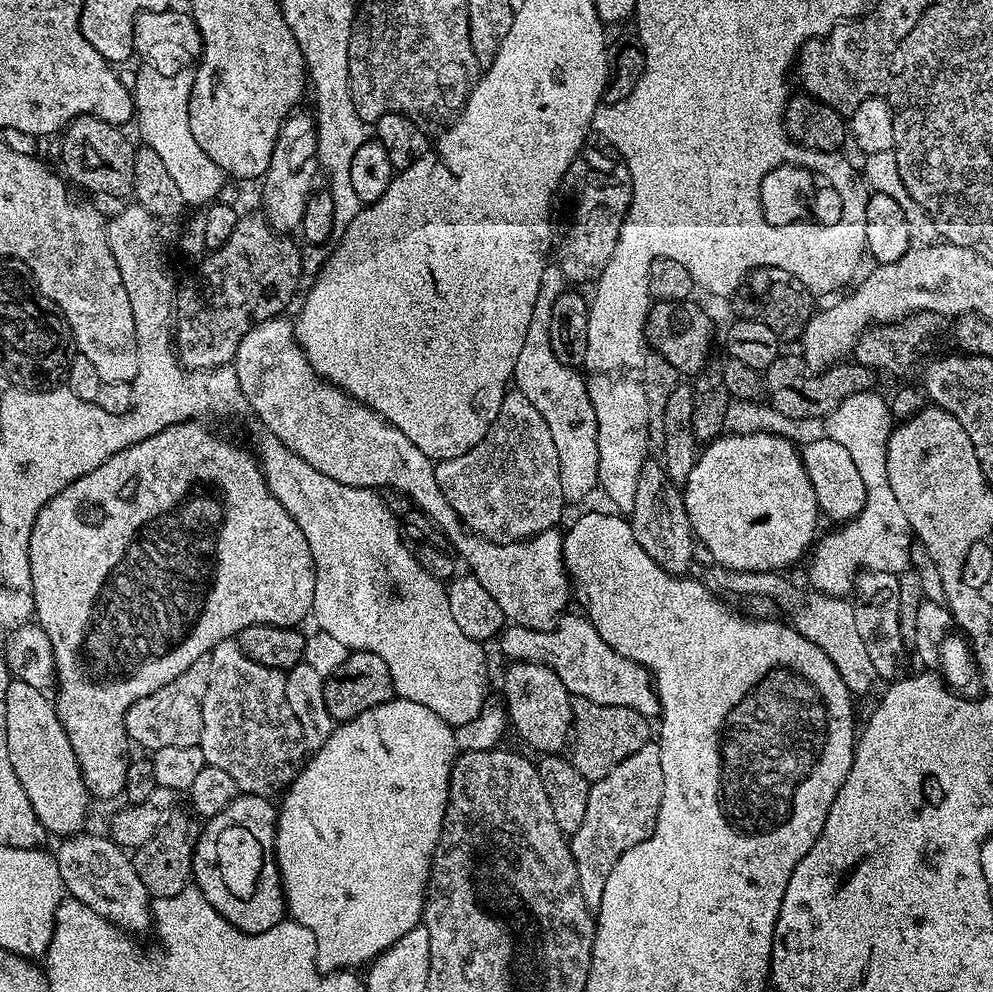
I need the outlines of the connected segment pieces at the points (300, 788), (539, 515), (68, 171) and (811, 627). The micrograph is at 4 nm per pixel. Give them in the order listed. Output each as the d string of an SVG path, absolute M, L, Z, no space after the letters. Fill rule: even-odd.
M393 698L358 714L353 720L345 720L333 727L330 738L318 749L315 749L307 757L306 763L296 776L296 781L283 793L278 804L276 814L276 865L280 871L280 881L284 887L284 903L289 917L304 908L300 904L324 900L324 914L328 912L328 926L324 926L316 936L316 959L329 964L332 970L356 970L376 959L398 938L402 938L410 930L414 930L421 923L424 915L424 892L428 888L428 875L432 872L432 855L436 849L436 843L442 830L444 811L448 805L448 787L450 786L450 774L452 763L456 761L461 752L477 752L487 748L495 748L501 743L504 736L504 724L506 728L506 708L503 703L485 703L474 722L462 724L456 727L446 723L434 710L426 710L419 702L410 702Z
M515 390L504 393L498 418L494 418L482 442L466 450L466 454L458 454L458 458L439 461L436 464L436 477L446 502L454 506L461 524L494 544L528 540L539 532L556 528L566 507L560 481L558 449L554 446L554 438L550 438L550 426L546 426L546 418L538 414L535 406L530 406L530 398Z
M79 116L73 120L59 137L60 164L65 172L63 175L73 185L76 183L88 192L97 192L100 196L127 197L134 186L136 148L120 132L123 131L117 125L99 120L97 116Z
M809 593L801 600L799 606L794 602L788 606L790 611L796 611L792 618L793 627L830 658L852 695L859 696L870 691L872 686L877 684L879 676L859 635L851 601L845 597Z

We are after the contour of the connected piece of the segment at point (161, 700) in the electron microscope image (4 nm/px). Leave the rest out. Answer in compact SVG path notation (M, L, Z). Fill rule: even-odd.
M210 655L198 658L190 670L182 670L174 682L138 698L124 715L124 729L133 745L141 744L147 750L162 746L194 746L202 734L202 698L206 698L206 686L210 682Z

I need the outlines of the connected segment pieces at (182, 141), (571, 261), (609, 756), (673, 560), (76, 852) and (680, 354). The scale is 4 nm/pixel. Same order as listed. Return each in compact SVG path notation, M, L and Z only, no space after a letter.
M140 66L136 72L136 81L131 81L132 106L134 124L140 127L143 143L158 158L162 158L162 166L174 178L178 190L182 190L185 205L207 205L215 201L216 196L224 188L226 177L224 171L214 162L210 162L206 150L194 142L194 134L190 134L190 94L194 86L195 71L184 68L178 74L158 74L158 70Z
M591 146L585 147L577 156L575 162L568 167L568 173L560 179L558 189L558 212L561 212L560 220L555 221L552 230L551 251L556 252L554 264L561 268L561 272L568 282L576 286L584 286L589 282L599 280L602 270L606 270L606 262L610 262L610 254L614 254L614 246L618 242L620 227L624 221L624 215L632 201L632 179L628 173L623 159L615 155L607 156Z
M572 696L572 735L570 759L572 764L590 782L604 780L618 762L630 758L634 750L642 750L653 739L654 728L649 717L626 706L602 706L581 696Z
M649 458L638 474L638 487L634 493L634 510L630 513L630 523L638 546L662 566L671 576L685 575L692 564L692 555L698 552L694 539L692 523L684 505L684 493L664 472L664 465L659 459Z
M73 834L59 841L60 849L54 855L67 895L71 899L90 906L96 914L102 914L129 934L144 932L153 927L152 906L138 870L134 870L132 856L115 840L104 836Z
M691 299L657 300L649 307L644 321L644 338L647 347L651 351L660 353L662 358L666 358L666 362L670 362L670 366L674 366L674 370L684 378L692 378L703 371L704 365L710 360L708 351L712 348L712 320L698 305L692 303Z

